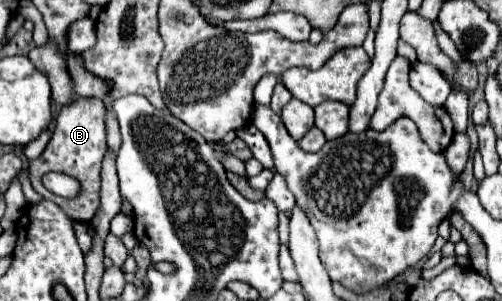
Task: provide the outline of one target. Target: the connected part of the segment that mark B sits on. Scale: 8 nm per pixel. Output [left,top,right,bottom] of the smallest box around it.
[29,98,107,224]

